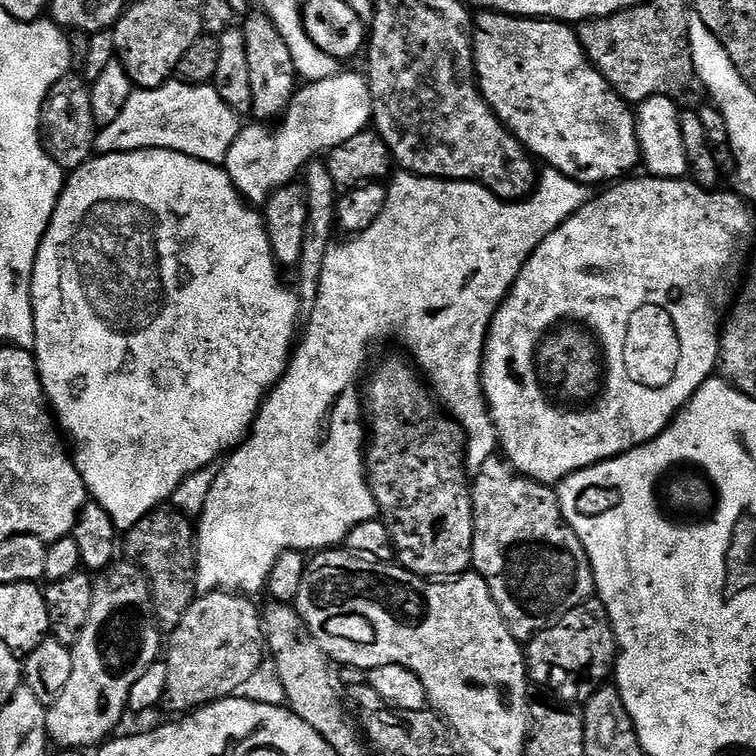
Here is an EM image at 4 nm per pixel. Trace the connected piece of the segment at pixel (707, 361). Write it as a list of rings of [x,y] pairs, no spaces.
[[[647,174],[641,176],[641,180],[625,178],[613,183],[604,190],[609,192],[601,196],[599,193],[583,204],[565,224],[551,232],[522,266],[508,297],[501,302],[488,327],[488,341],[484,343],[484,399],[496,424],[498,448],[521,477],[537,480],[540,484],[559,485],[578,470],[601,464],[658,438],[718,368],[722,325],[737,295],[746,268],[744,259],[752,248],[752,212],[732,190],[720,192],[699,188],[688,178],[663,180]]]

